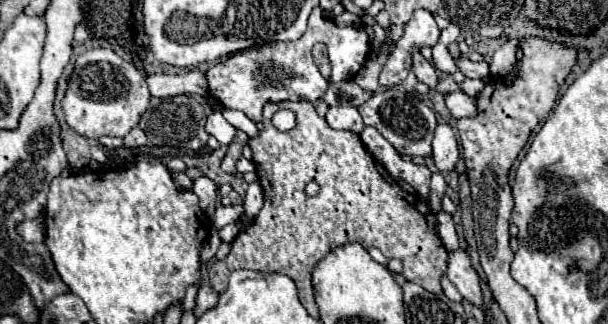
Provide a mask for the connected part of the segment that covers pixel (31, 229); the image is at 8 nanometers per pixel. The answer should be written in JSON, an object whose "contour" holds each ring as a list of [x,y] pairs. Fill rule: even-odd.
{"contour":[[[26,219],[18,225],[18,233],[28,243],[42,243],[44,241],[44,225],[36,219]]]}

